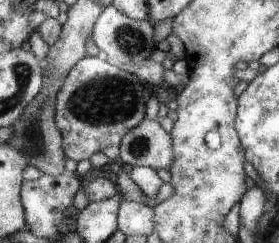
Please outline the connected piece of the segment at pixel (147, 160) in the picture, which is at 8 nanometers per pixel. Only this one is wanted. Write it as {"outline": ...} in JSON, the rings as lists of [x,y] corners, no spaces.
{"outline":[[[143,120],[123,140],[121,165],[125,167],[151,167],[165,176],[174,160],[172,136],[155,120]]]}

